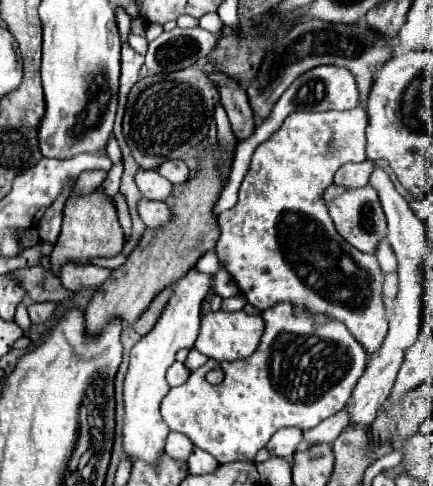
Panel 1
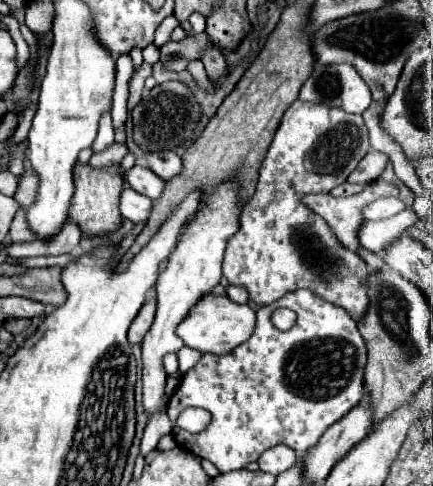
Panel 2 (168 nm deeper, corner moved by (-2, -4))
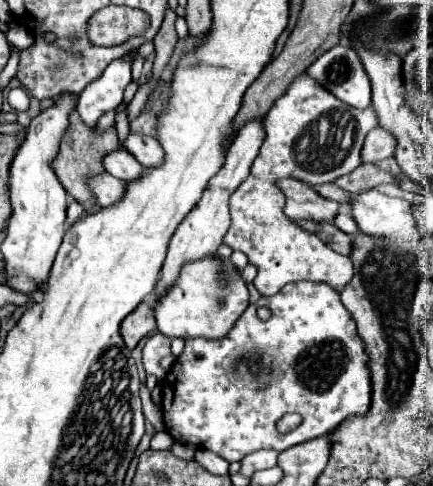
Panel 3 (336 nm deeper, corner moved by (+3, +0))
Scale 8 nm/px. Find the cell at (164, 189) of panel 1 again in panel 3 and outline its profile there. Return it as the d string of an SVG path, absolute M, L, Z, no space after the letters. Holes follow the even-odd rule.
M122 147L108 153L102 159L102 167L106 173L110 173L112 177L118 177L122 181L132 181L134 177L144 173L144 167L138 165L138 161L134 157L130 157L130 153L126 153L126 149L122 149Z

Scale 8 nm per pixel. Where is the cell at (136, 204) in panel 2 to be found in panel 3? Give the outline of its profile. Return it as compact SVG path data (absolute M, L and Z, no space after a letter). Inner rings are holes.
M108 173L88 177L86 185L92 191L96 203L102 207L114 205L114 201L118 201L118 197L122 197L122 193L124 193L124 181L110 177Z

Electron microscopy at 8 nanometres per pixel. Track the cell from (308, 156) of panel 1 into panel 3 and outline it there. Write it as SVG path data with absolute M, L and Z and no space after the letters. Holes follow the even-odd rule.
M302 73L292 81L292 85L286 89L286 93L272 105L272 109L264 117L264 127L266 127L266 139L262 143L260 155L256 157L248 179L230 197L232 225L224 237L224 243L230 245L234 251L246 253L250 263L258 267L258 275L254 279L254 285L262 295L276 295L286 283L294 283L294 281L318 281L318 283L328 283L334 289L342 289L354 273L352 261L346 255L334 253L326 243L322 243L312 233L298 229L282 213L284 197L282 197L280 189L276 189L276 181L284 179L284 177L292 177L292 179L316 185L316 183L336 181L338 177L356 169L362 163L360 151L362 151L362 143L364 143L366 133L370 129L378 127L376 111L372 107L354 109L354 107L342 103L338 97L328 93L318 81L314 81L308 73Z

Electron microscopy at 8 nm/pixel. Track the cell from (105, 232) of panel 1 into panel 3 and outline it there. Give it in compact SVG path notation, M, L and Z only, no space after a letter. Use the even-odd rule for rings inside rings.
M76 111L70 113L70 125L66 129L66 133L62 135L62 143L60 143L60 151L58 155L54 157L54 161L50 163L58 181L62 183L62 187L68 191L68 195L72 195L76 201L80 203L86 203L90 201L90 193L86 193L86 173L102 173L102 157L104 153L110 153L114 149L120 147L120 141L118 141L118 133L116 133L116 127L110 127L106 129L104 133L98 133L96 127L88 127L82 123L80 115Z

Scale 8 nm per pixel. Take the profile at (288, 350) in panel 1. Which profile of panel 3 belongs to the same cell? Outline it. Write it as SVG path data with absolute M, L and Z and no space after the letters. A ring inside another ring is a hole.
M312 281L290 283L282 287L280 293L260 297L256 303L250 303L230 333L220 339L186 339L182 355L174 361L162 383L166 431L176 441L214 451L230 463L242 461L242 457L260 449L284 451L292 445L328 435L344 419L352 415L366 415L370 399L372 381L368 353L356 331L356 323L342 305L336 289L330 289L326 283ZM260 307L268 307L272 311L268 321L258 319L256 309ZM288 413L298 413L302 423L290 433L276 431L276 423Z

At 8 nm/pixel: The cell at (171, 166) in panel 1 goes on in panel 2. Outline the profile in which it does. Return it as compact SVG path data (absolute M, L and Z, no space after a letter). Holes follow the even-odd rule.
M163 151L163 153L153 153L147 155L149 167L153 169L153 173L157 173L163 181L169 181L173 177L177 177L183 171L183 163L181 157L177 157L171 151Z

